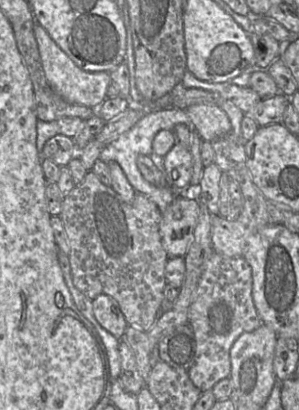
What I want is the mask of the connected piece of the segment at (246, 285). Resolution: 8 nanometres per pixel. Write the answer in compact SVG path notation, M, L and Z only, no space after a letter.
M213 252L208 258L188 311L188 324L196 342L195 361L188 375L202 392L211 391L216 383L229 378L230 350L237 338L264 324L254 305L252 288L252 269L243 257Z

